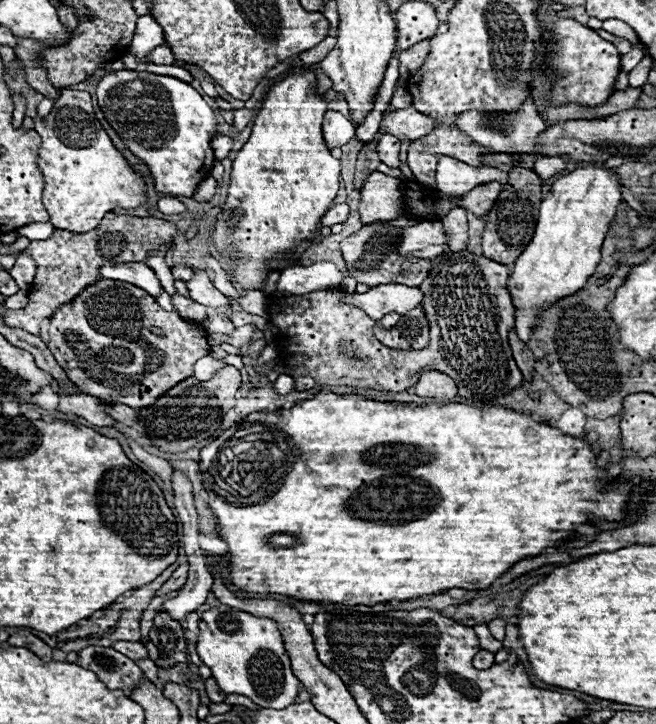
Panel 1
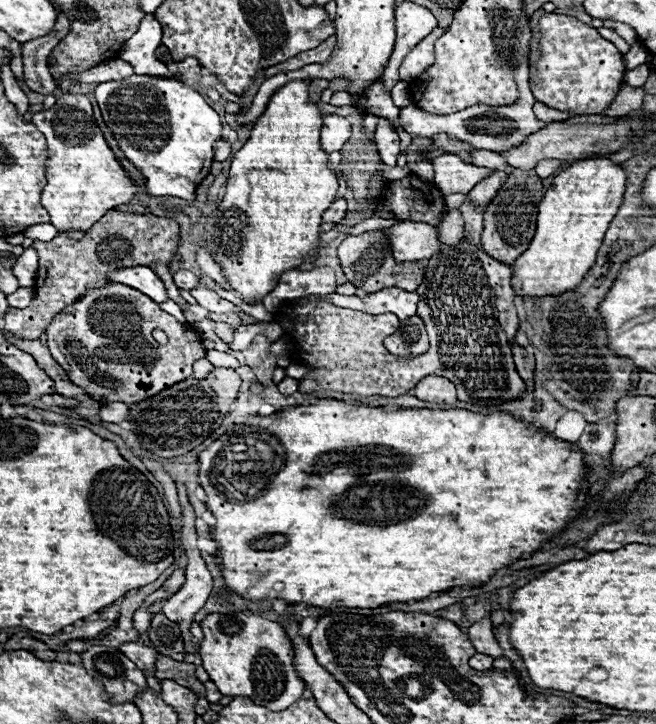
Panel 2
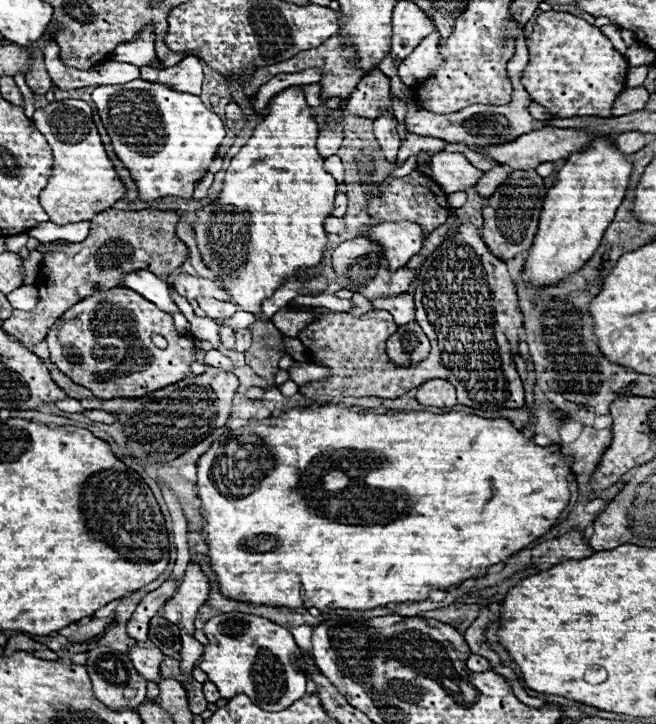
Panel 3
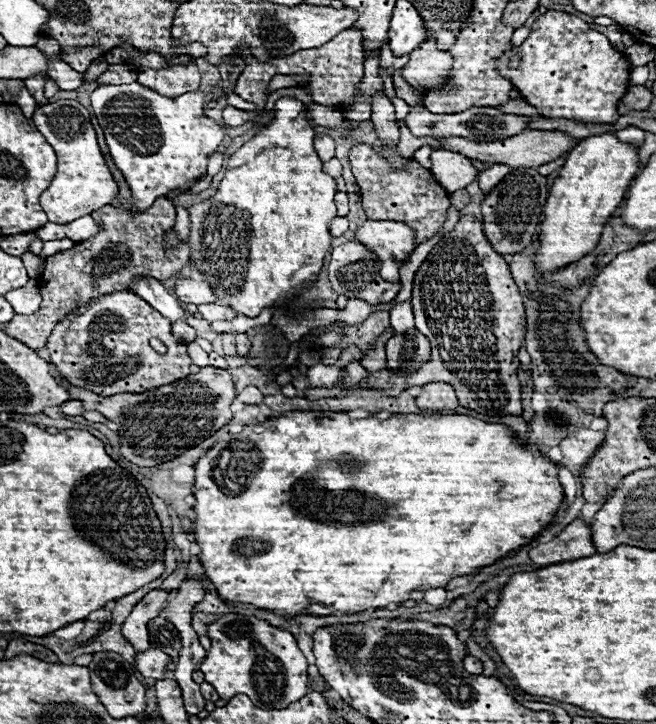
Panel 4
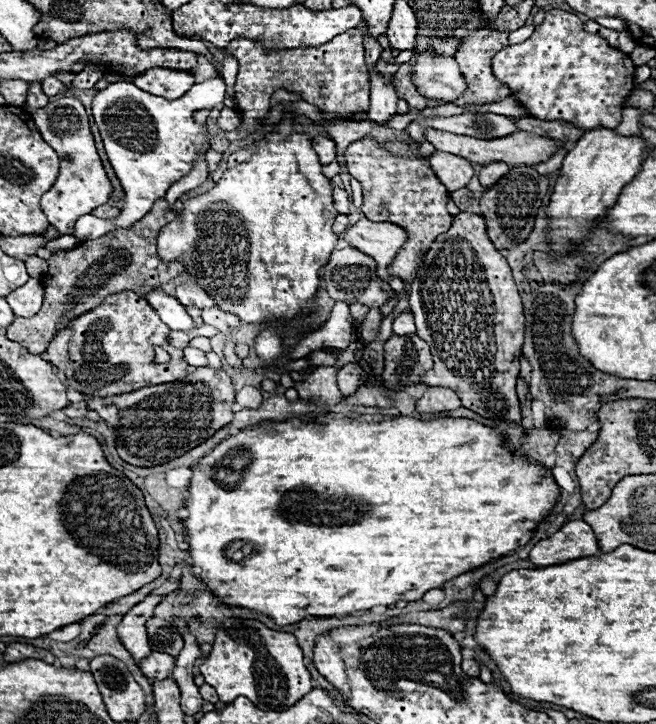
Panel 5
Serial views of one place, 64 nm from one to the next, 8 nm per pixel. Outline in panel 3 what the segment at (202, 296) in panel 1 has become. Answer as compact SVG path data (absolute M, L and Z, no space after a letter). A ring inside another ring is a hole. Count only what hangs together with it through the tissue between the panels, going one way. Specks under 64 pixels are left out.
M198 298L200 308L206 312L208 318L230 318L238 306L232 302L222 302L216 298Z

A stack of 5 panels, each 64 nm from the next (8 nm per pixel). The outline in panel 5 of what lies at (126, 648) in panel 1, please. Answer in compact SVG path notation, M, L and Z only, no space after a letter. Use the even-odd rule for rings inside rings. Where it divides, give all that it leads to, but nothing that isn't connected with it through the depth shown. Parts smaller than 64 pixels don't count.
M152 652L140 662L140 670L146 678L158 678L164 680L174 668L174 658L166 656L164 652Z

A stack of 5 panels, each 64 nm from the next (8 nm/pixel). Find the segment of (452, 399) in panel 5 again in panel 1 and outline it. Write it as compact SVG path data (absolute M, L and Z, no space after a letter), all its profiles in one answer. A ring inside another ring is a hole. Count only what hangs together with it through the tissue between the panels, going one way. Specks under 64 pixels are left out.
M438 370L422 372L418 384L414 386L414 392L418 396L432 396L432 398L438 398L438 400L444 400L444 402L454 398L456 390L458 390L456 382L450 376L438 372Z

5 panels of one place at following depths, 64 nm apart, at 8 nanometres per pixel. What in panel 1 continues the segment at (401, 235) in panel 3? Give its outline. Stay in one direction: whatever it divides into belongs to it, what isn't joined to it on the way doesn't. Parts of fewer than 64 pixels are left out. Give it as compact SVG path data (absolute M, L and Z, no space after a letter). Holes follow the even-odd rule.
M424 220L416 226L408 226L402 230L402 244L400 252L404 256L416 256L416 258L436 258L448 252L446 244L448 236L440 222Z

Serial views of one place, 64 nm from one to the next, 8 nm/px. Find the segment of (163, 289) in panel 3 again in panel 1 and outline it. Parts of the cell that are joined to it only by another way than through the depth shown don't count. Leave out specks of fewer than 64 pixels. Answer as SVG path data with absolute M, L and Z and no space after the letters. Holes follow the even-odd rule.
M106 262L104 266L100 266L100 276L102 278L110 278L110 280L120 280L120 282L130 282L146 292L150 292L150 296L158 298L158 294L162 292L160 280L156 278L154 270L150 266L146 266L144 262Z

